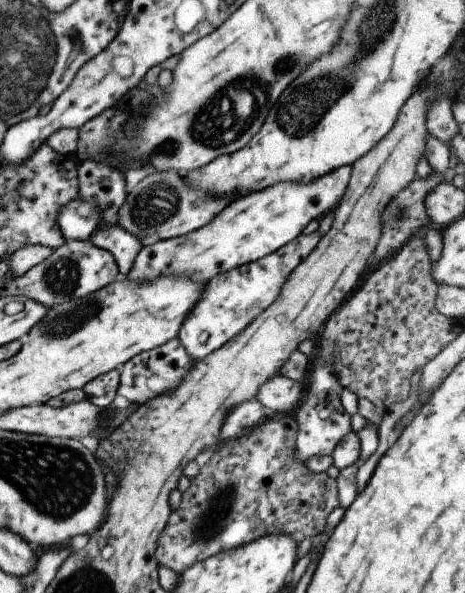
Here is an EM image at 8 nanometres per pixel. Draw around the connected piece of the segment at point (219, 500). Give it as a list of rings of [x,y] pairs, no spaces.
[[[281,416],[281,419],[270,419],[265,420],[261,425],[251,428],[247,433],[240,435],[236,438],[231,438],[225,445],[221,445],[219,450],[201,467],[199,474],[193,479],[190,479],[189,489],[182,493],[181,503],[178,508],[171,509],[169,519],[161,532],[159,541],[157,542],[156,554],[154,557],[158,565],[161,567],[167,567],[167,569],[173,569],[176,574],[193,567],[193,563],[201,563],[209,557],[217,555],[220,551],[229,551],[232,548],[241,547],[247,545],[260,537],[266,535],[289,535],[291,539],[295,539],[295,543],[301,543],[301,541],[313,537],[318,533],[324,531],[327,525],[327,517],[329,513],[340,505],[339,495],[337,493],[337,482],[336,479],[329,477],[327,472],[323,472],[321,475],[318,473],[311,473],[304,464],[299,463],[297,459],[297,453],[295,451],[295,437],[297,437],[298,423],[295,419],[288,416]]]

